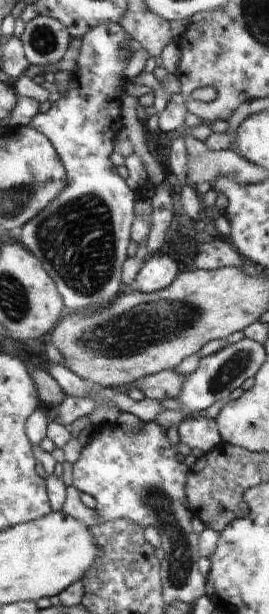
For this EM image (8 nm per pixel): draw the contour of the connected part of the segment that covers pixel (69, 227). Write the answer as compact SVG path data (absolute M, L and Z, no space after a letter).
M102 22L88 30L82 38L82 46L76 60L76 66L69 70L69 86L59 96L57 101L52 99L52 106L45 113L37 113L28 128L40 130L47 135L59 153L60 162L67 170L67 186L42 213L28 221L24 228L16 234L16 239L36 258L40 259L46 271L55 281L59 293L63 296L64 306L69 314L86 312L90 308L100 308L124 294L127 290L124 284L124 266L132 262L128 256L131 242L131 228L135 225L136 206L140 206L141 194L130 190L126 182L114 170L108 156L112 150L112 140L118 124L112 116L120 116L122 100L122 84L130 84L126 77L127 67L132 58L134 40L127 31L116 22Z

